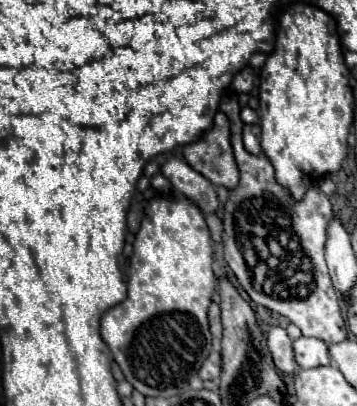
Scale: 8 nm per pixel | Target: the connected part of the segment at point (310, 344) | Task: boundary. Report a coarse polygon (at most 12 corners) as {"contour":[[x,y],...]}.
{"contour":[[316,337],[294,341],[302,369],[332,363],[328,343]]}

